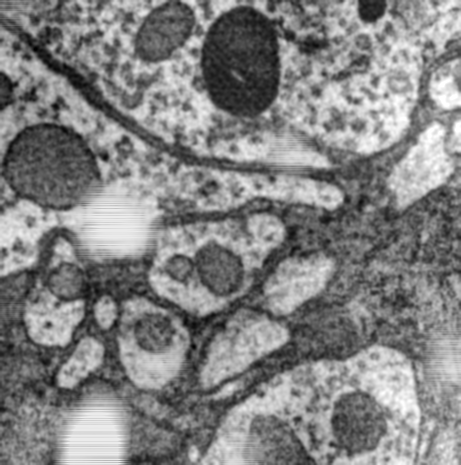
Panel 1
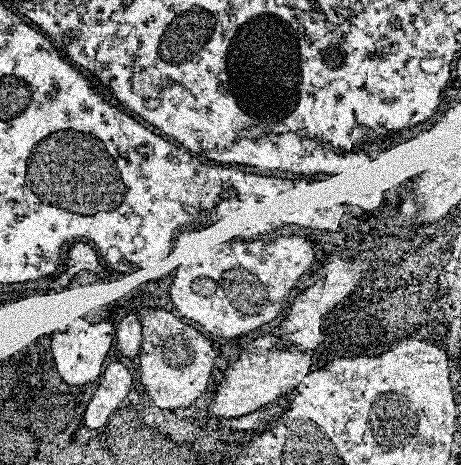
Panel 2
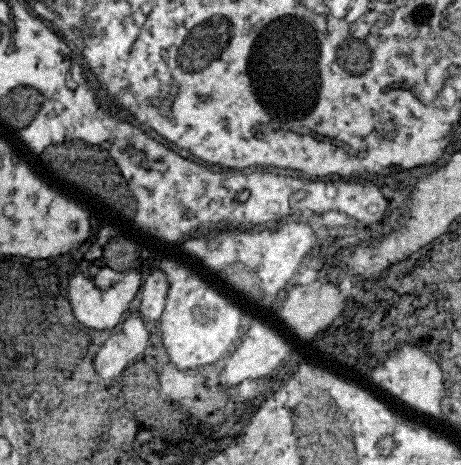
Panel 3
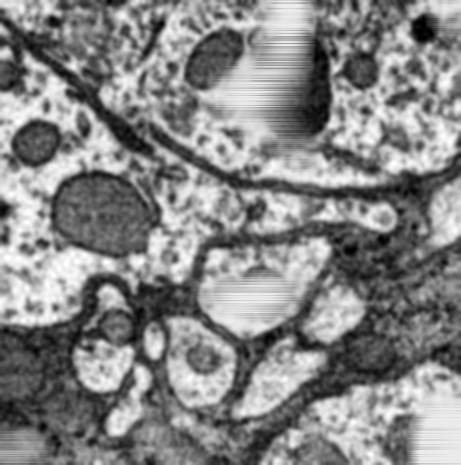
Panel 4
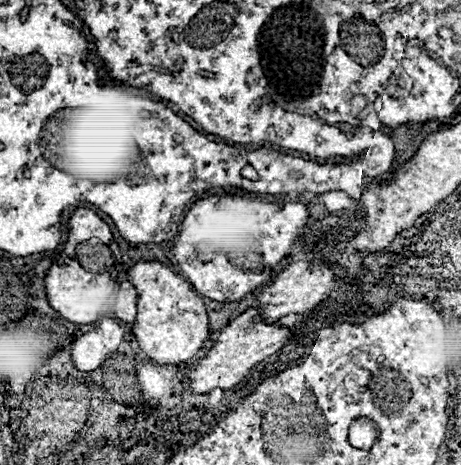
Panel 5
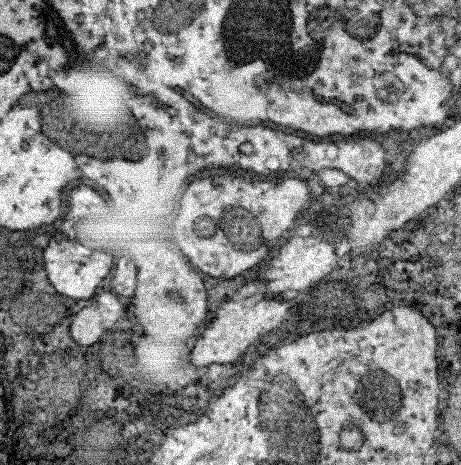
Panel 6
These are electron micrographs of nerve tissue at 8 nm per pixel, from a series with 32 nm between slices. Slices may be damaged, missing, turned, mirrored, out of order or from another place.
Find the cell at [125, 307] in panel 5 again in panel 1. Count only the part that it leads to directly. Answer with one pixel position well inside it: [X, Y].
[105, 313]

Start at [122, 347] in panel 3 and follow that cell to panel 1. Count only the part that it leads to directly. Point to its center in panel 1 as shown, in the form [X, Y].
[90, 356]

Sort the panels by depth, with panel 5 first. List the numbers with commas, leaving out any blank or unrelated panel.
5, 6, 3, 4, 2, 1

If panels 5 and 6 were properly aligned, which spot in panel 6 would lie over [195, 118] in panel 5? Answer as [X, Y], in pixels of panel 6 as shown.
[192, 94]

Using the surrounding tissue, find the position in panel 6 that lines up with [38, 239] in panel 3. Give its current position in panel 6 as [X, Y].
[15, 212]

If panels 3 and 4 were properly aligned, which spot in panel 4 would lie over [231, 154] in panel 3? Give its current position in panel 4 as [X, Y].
[244, 167]

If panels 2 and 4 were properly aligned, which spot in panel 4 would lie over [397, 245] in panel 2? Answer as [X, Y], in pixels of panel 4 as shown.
[413, 269]

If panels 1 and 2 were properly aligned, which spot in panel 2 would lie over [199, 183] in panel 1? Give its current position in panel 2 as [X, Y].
[221, 187]

